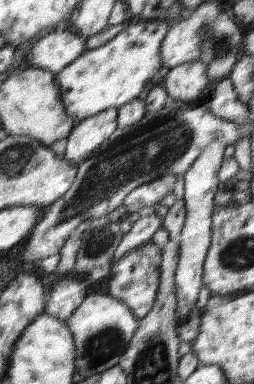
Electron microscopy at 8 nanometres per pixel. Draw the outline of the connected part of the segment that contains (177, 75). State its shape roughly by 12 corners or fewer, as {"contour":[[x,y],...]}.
{"contour":[[201,60],[172,68],[167,91],[184,104],[211,83]]}

